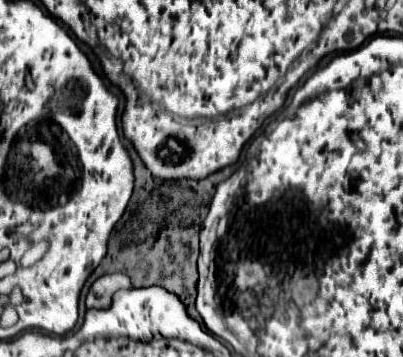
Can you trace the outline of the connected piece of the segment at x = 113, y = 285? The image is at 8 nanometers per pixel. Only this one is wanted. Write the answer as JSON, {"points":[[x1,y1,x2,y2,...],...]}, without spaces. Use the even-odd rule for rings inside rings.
{"points":[[109,273,99,277,89,293,87,293,87,309,107,309,111,305,111,297,113,293,117,293,119,289,129,289,131,281,127,275,123,273]]}

